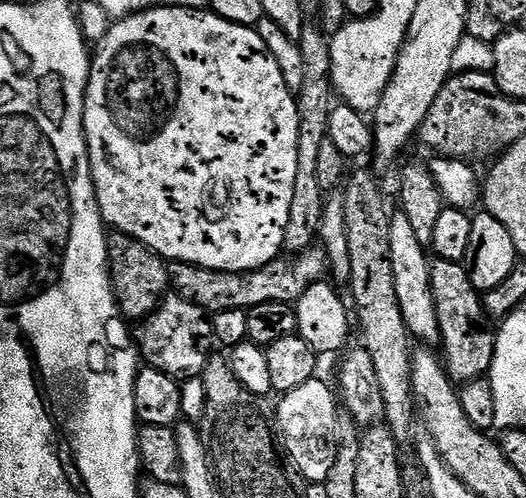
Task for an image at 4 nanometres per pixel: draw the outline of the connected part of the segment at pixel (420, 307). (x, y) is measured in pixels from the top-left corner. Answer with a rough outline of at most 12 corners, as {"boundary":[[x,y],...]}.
{"boundary":[[392,213],[390,263],[402,319],[441,344],[432,261],[412,218]]}

